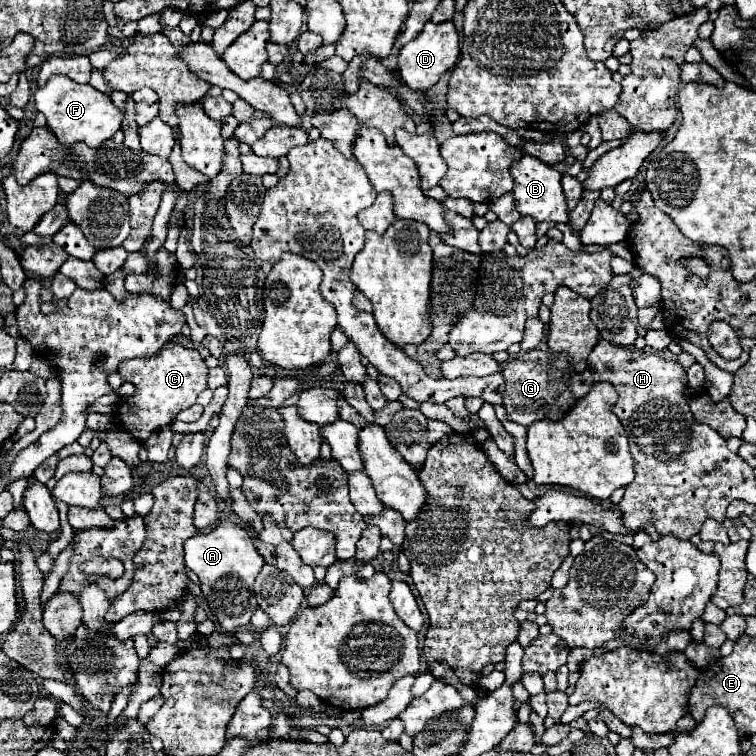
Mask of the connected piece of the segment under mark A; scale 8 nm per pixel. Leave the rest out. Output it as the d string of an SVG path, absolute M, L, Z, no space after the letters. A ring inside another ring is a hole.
M221 521L211 533L193 535L185 541L185 565L199 577L201 595L215 615L221 633L233 635L237 629L249 625L257 609L253 581L263 567L263 557L255 551L253 539L245 529L231 521Z

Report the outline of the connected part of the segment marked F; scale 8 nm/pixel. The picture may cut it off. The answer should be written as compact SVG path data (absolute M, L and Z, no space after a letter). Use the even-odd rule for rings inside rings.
M51 77L45 87L35 91L35 107L47 117L49 129L61 141L61 145L73 145L83 141L89 147L99 147L121 129L121 111L113 101L91 85L79 85L69 77Z

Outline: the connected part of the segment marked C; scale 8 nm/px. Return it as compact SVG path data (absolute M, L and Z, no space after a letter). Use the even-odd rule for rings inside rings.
M169 343L157 357L137 357L133 361L123 361L121 369L117 369L123 383L135 385L135 393L131 397L119 399L119 407L113 415L113 423L133 435L139 443L145 443L149 433L163 429L173 423L177 413L191 407L197 395L207 389L207 365L197 349ZM133 413L135 416L130 416Z

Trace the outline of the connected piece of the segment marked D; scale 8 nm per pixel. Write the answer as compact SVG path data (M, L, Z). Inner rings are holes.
M427 21L419 37L405 43L397 55L397 71L401 81L413 89L413 91L429 91L439 77L453 69L453 65L459 59L459 35L455 31L455 25L451 21L445 23L431 23Z

